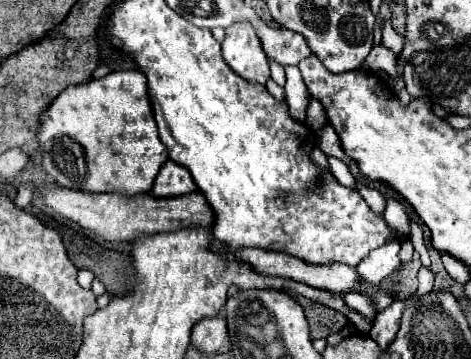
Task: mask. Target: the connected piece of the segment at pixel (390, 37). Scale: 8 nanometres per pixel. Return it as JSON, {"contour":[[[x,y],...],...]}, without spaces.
{"contour":[[[386,22],[384,28],[382,28],[382,44],[384,44],[386,48],[390,48],[394,54],[400,54],[402,48],[404,48],[404,42],[406,42],[404,36],[396,34],[394,28],[392,28],[392,24]]]}

